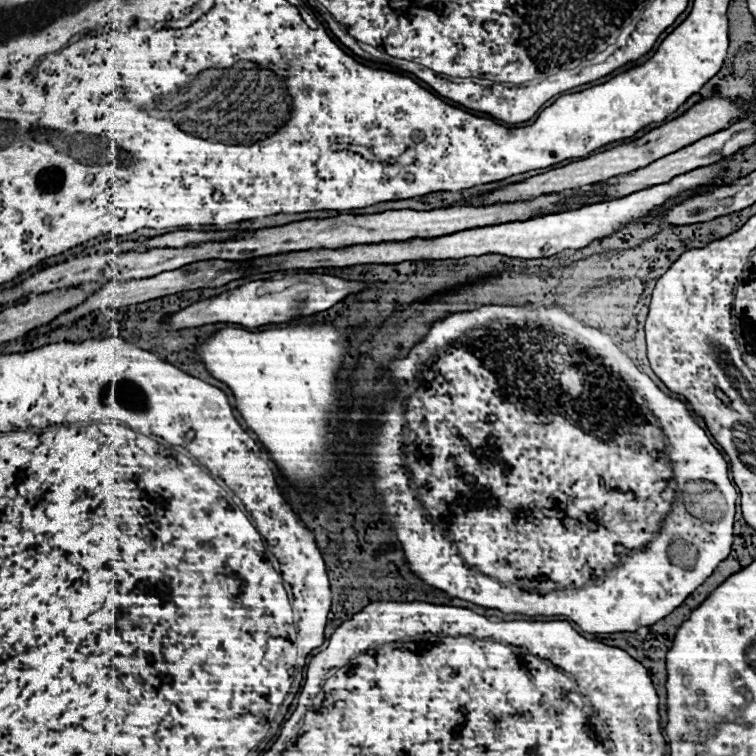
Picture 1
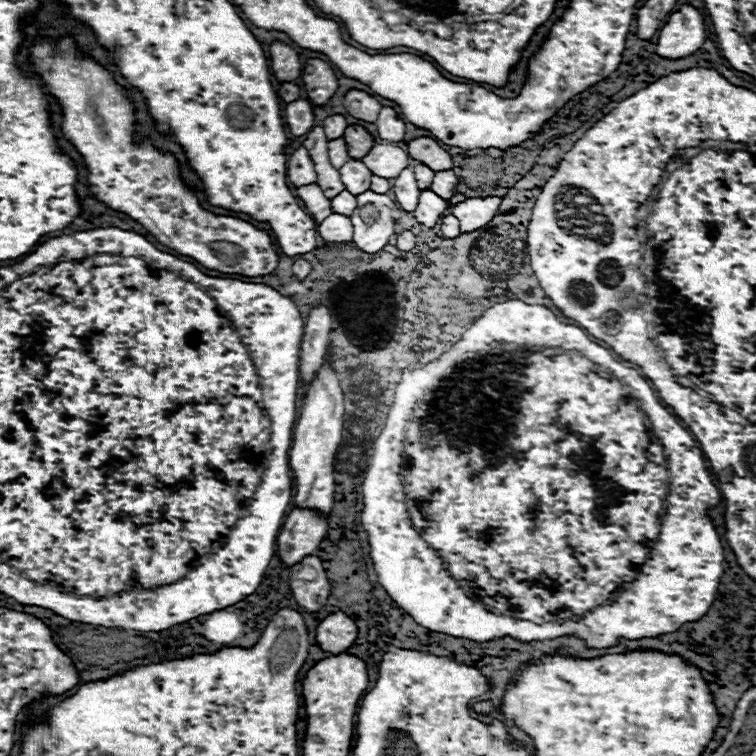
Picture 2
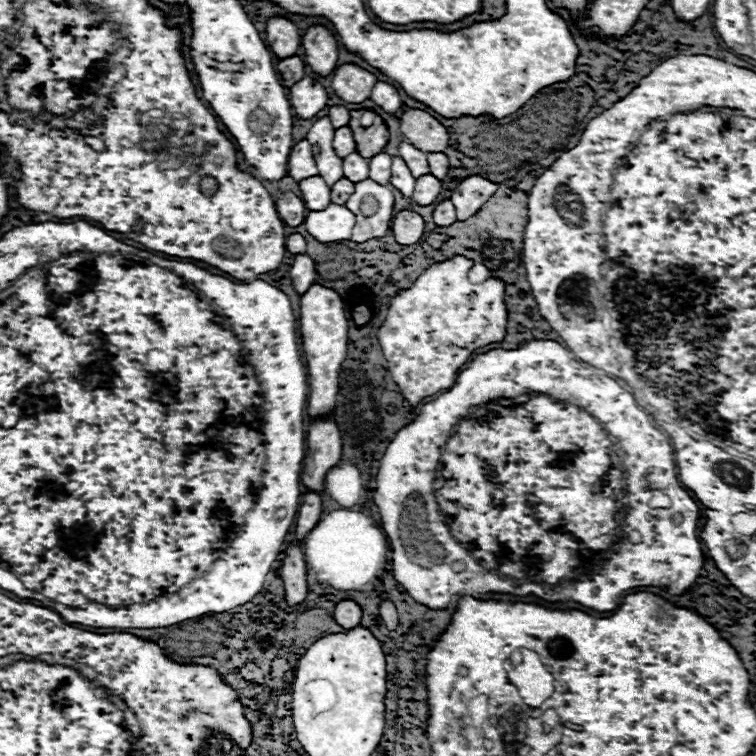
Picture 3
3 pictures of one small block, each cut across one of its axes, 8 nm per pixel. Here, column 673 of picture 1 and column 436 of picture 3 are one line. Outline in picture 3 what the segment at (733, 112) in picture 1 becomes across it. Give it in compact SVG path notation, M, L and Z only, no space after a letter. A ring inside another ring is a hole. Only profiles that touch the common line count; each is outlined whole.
M408 110L400 118L400 130L406 140L422 152L444 152L448 148L446 128L422 110Z

